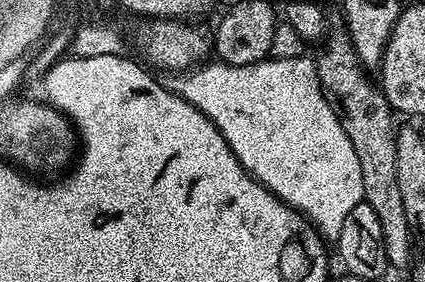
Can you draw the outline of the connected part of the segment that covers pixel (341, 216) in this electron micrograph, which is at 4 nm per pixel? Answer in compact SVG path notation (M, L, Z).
M281 56L278 60L276 58L260 60L251 66L231 66L230 64L222 64L220 62L206 62L184 74L178 75L174 80L177 81L172 81L171 87L173 91L187 102L194 104L216 126L219 132L223 134L227 146L231 146L235 158L239 158L241 165L264 188L275 193L284 204L290 204L296 212L303 212L305 217L312 222L313 227L321 233L326 241L336 241L338 234L343 230L343 221L347 219L347 214L351 214L351 209L359 206L365 199L363 170L359 170L359 154L355 154L355 146L351 142L351 138L347 138L347 130L343 130L343 126L337 117L337 109L330 104L329 97L326 96L325 91L321 88L321 79L317 76L317 65L310 57L308 60L305 56Z

